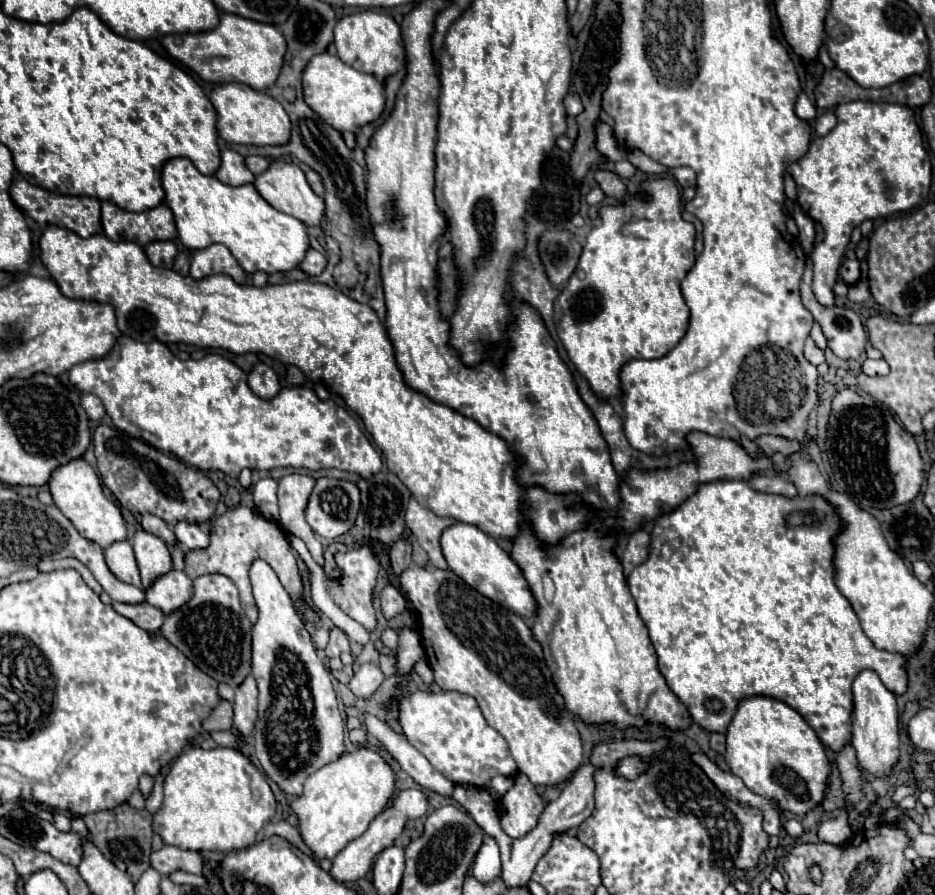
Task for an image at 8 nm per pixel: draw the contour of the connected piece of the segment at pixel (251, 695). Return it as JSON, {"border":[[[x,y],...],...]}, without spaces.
{"border":[[[248,675],[246,681],[236,689],[236,699],[234,699],[234,727],[244,737],[252,735],[252,729],[254,729],[254,721],[258,713],[256,697],[258,697],[256,681],[252,675]]]}

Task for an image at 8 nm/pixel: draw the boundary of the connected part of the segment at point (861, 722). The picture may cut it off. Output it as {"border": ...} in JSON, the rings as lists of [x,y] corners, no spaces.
{"border":[[[862,671],[854,685],[854,711],[852,711],[852,747],[862,771],[874,777],[890,777],[894,765],[900,759],[900,735],[898,735],[898,707],[896,697],[882,685],[874,671]]]}

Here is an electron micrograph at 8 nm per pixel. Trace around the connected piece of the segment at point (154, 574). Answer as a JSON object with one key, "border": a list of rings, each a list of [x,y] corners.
{"border":[[[136,531],[132,537],[132,547],[136,553],[140,577],[142,577],[142,589],[146,591],[160,575],[172,571],[172,559],[168,545],[146,531]]]}

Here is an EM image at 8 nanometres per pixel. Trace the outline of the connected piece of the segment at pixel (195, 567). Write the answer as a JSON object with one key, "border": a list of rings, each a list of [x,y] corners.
{"border":[[[238,505],[234,509],[228,509],[226,515],[218,517],[216,523],[212,525],[212,533],[210,533],[210,545],[208,549],[202,549],[202,551],[188,551],[184,561],[186,561],[186,575],[190,579],[196,579],[200,575],[206,575],[206,573],[220,573],[220,575],[226,575],[240,591],[240,603],[242,603],[242,611],[244,615],[256,623],[258,619],[258,607],[256,607],[256,601],[252,597],[252,585],[250,585],[250,577],[248,577],[248,571],[252,567],[252,563],[256,559],[264,559],[278,575],[280,583],[284,585],[284,589],[288,591],[292,603],[294,603],[294,609],[296,613],[304,615],[308,621],[312,621],[314,625],[320,623],[320,613],[314,611],[312,607],[308,607],[302,599],[302,593],[304,593],[304,585],[302,585],[302,575],[298,571],[298,563],[296,563],[296,557],[292,553],[292,547],[288,545],[288,539],[286,539],[286,533],[282,527],[274,525],[272,521],[266,521],[260,513],[256,513],[254,509],[248,509],[244,505]]]}

